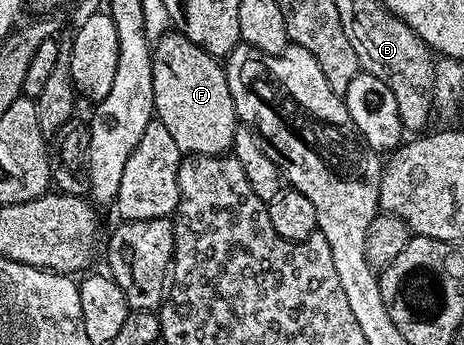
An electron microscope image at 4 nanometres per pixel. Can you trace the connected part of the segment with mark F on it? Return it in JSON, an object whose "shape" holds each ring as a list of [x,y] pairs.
{"shape":[[[168,31],[158,37],[151,53],[153,70],[153,102],[155,116],[169,130],[180,153],[188,156],[221,156],[232,151],[235,143],[237,117],[233,106],[233,94],[229,94],[229,82],[224,65],[199,45],[195,45],[182,32]]]}

